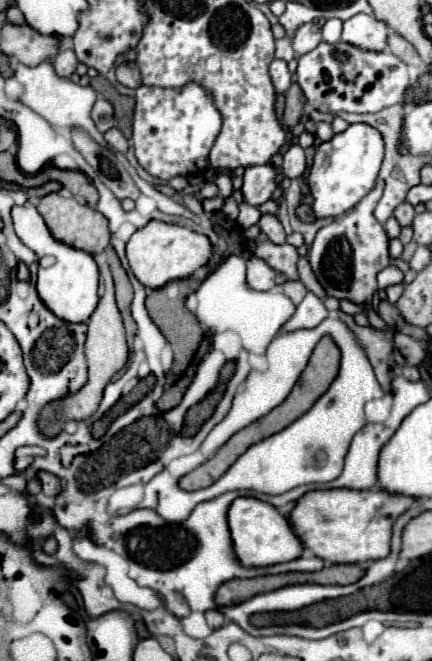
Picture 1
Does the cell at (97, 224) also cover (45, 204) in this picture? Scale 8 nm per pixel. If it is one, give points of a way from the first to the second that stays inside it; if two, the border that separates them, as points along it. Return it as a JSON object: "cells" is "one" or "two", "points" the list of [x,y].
{"cells":"one","points":[[73,217]]}

